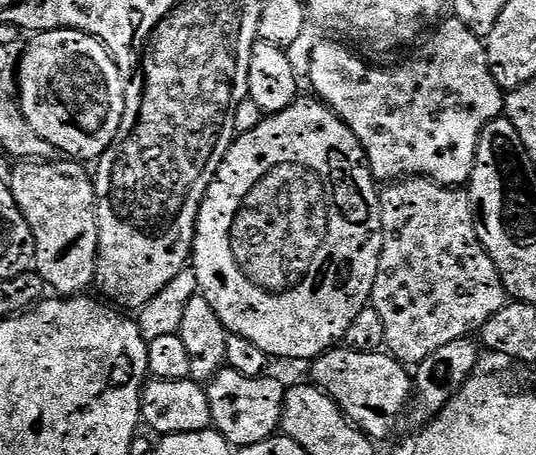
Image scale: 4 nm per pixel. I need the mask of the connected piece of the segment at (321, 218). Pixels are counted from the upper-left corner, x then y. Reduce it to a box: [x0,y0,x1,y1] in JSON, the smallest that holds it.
[190,100,384,360]

